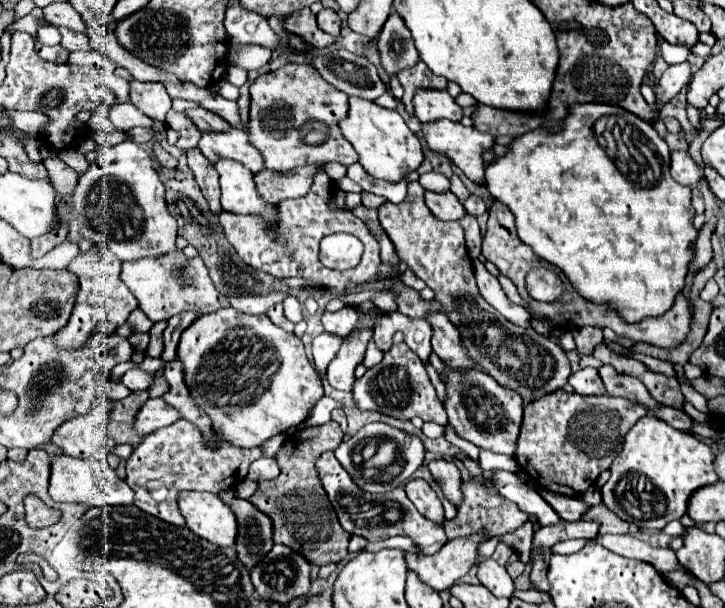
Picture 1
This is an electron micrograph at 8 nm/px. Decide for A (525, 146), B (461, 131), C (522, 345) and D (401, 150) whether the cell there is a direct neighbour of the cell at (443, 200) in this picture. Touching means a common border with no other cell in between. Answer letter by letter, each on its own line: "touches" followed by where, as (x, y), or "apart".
A: apart
B: apart
C: touches (432, 213)
D: apart

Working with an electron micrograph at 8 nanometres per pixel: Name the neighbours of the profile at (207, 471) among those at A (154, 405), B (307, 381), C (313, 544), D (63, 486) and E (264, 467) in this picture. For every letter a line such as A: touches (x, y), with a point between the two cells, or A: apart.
A: touches (162, 427)
B: touches (246, 447)
C: touches (280, 446)
D: touches (130, 489)
E: touches (255, 461)

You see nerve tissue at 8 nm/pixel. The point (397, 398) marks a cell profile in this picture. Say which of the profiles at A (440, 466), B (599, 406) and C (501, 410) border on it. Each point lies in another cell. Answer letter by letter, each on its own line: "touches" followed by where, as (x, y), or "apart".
A: apart
B: apart
C: touches (445, 412)

